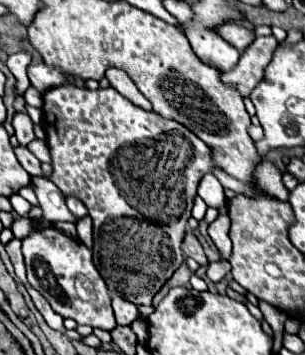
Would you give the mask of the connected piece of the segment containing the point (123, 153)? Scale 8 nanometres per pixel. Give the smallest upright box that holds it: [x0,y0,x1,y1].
[43,86,289,306]

